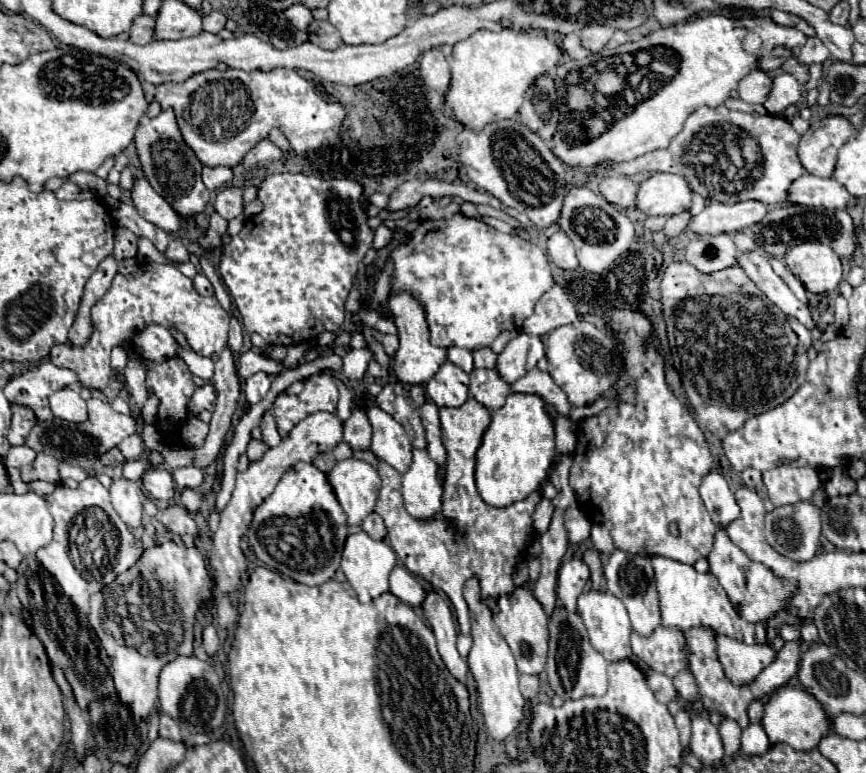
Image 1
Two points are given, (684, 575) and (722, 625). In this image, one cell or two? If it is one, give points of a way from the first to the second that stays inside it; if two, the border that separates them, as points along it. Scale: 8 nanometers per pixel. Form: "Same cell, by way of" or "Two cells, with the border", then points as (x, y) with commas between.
Same cell, by way of (709, 608), (726, 625)

